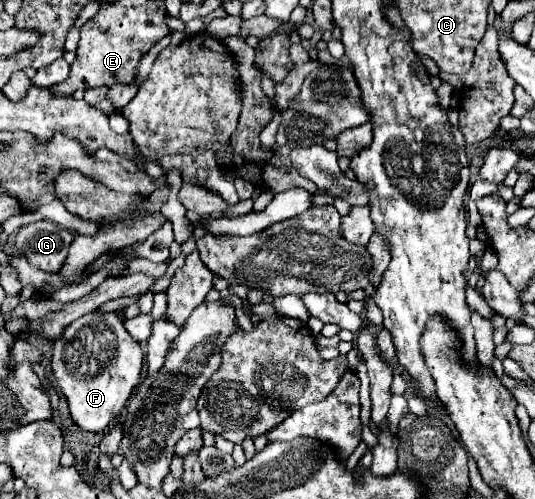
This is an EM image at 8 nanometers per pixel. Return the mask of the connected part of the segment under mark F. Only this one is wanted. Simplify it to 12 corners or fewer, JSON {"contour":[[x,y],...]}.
{"contour":[[95,310],[53,344],[71,418],[105,432],[139,384],[121,312]]}

